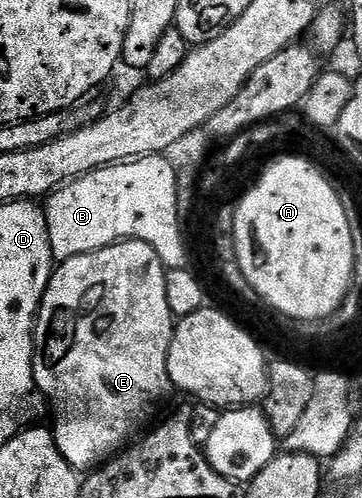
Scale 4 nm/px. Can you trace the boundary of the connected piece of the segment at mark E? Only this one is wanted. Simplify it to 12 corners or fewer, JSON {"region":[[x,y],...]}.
{"region":[[149,243],[58,262],[33,324],[57,448],[92,472],[170,390]]}

